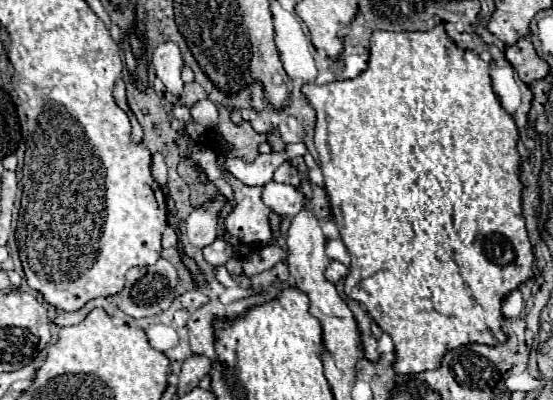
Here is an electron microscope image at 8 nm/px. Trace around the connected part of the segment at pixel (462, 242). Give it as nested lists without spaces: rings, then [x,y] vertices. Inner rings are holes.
[[[437,25],[431,31],[375,31],[371,37],[371,57],[369,67],[355,79],[333,81],[325,85],[303,85],[307,101],[317,111],[315,127],[315,147],[319,153],[319,163],[325,177],[325,191],[329,193],[331,211],[335,225],[341,233],[341,239],[351,255],[351,269],[345,277],[345,295],[359,301],[375,323],[391,335],[395,343],[395,373],[413,375],[427,369],[437,369],[447,351],[457,349],[469,343],[483,345],[501,345],[507,341],[507,335],[501,329],[503,299],[517,289],[521,283],[535,275],[533,271],[533,249],[525,229],[521,195],[523,183],[519,179],[521,157],[517,151],[517,125],[513,117],[499,103],[491,87],[491,65],[483,61],[477,53],[459,49],[445,33],[443,25]]]

